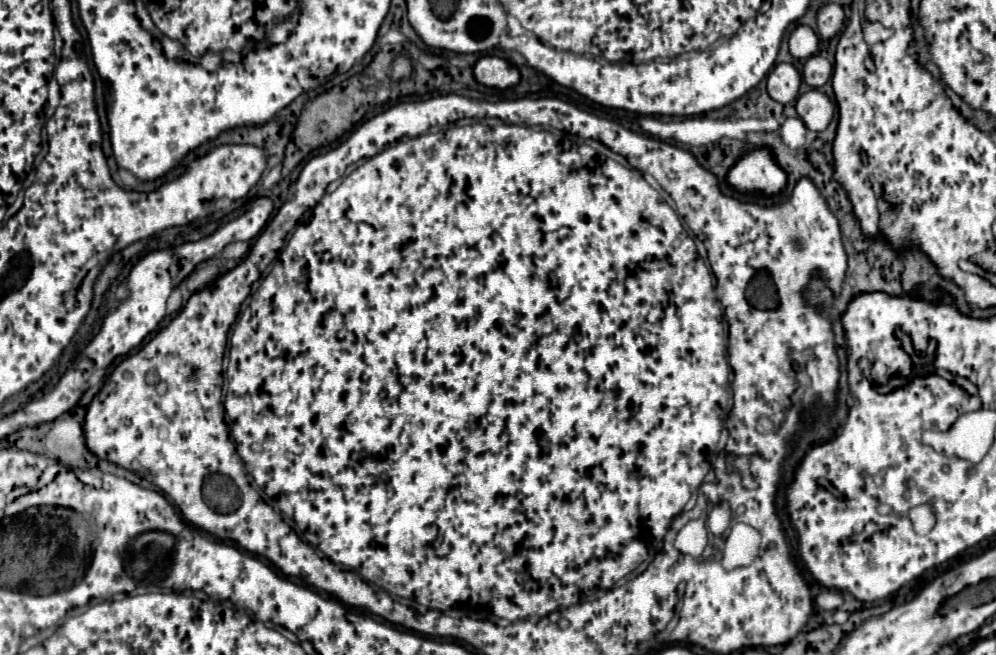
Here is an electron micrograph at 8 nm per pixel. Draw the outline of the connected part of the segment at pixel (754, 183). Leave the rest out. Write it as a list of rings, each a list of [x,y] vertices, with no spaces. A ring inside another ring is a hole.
[[[758,148],[736,162],[728,172],[728,184],[740,192],[776,194],[784,190],[786,176],[776,160],[772,160],[772,152],[768,152],[768,148]]]

